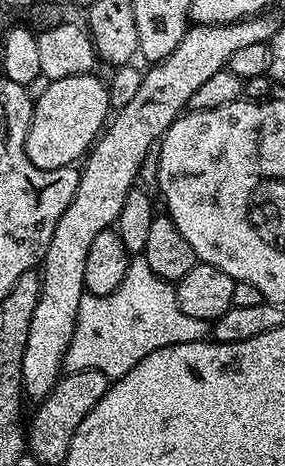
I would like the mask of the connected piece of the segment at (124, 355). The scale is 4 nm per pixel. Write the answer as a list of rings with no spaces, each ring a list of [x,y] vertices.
[[[132,259],[121,286],[117,286],[113,294],[84,294],[81,298],[77,326],[63,359],[64,369],[67,372],[97,370],[114,382],[129,374],[129,370],[133,370],[141,358],[153,354],[153,350],[208,339],[213,332],[212,325],[201,318],[189,318],[189,314],[181,310],[175,290],[172,281],[163,280],[149,270],[147,260]]]

